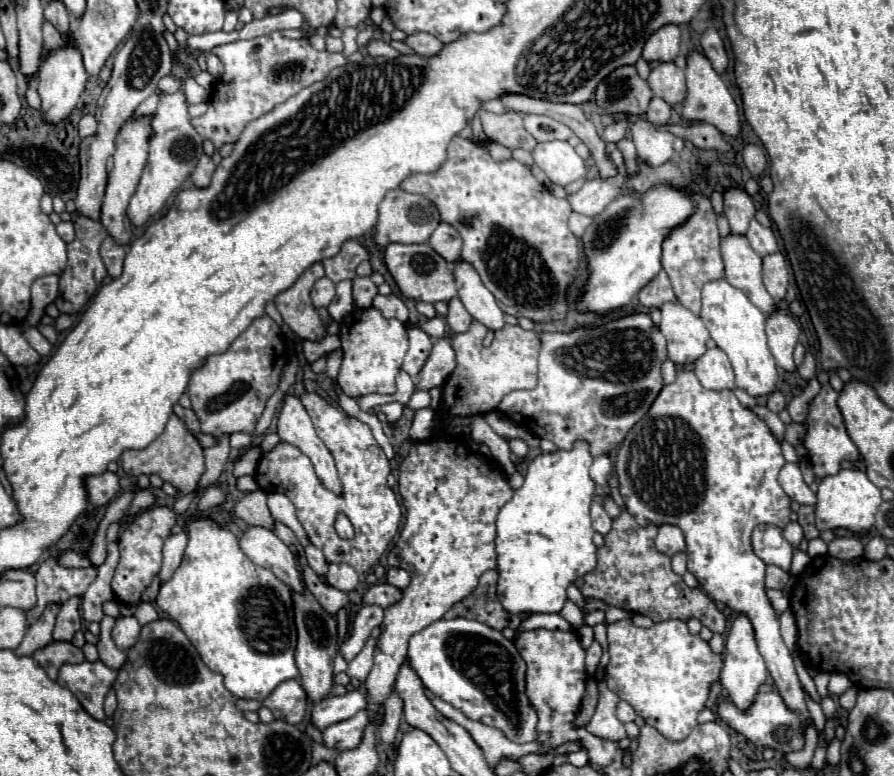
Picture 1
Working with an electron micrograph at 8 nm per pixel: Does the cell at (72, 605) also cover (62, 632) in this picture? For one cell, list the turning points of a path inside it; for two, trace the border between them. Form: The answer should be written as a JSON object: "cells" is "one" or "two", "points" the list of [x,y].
{"cells":"one","points":[[59,625]]}

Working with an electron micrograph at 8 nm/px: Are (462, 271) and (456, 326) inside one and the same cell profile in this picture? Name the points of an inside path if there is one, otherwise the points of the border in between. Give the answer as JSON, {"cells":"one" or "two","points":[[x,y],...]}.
{"cells":"two","points":[[458,297],[462,301],[462,304],[466,307],[466,310],[468,310],[468,312],[472,315],[473,320]]}

